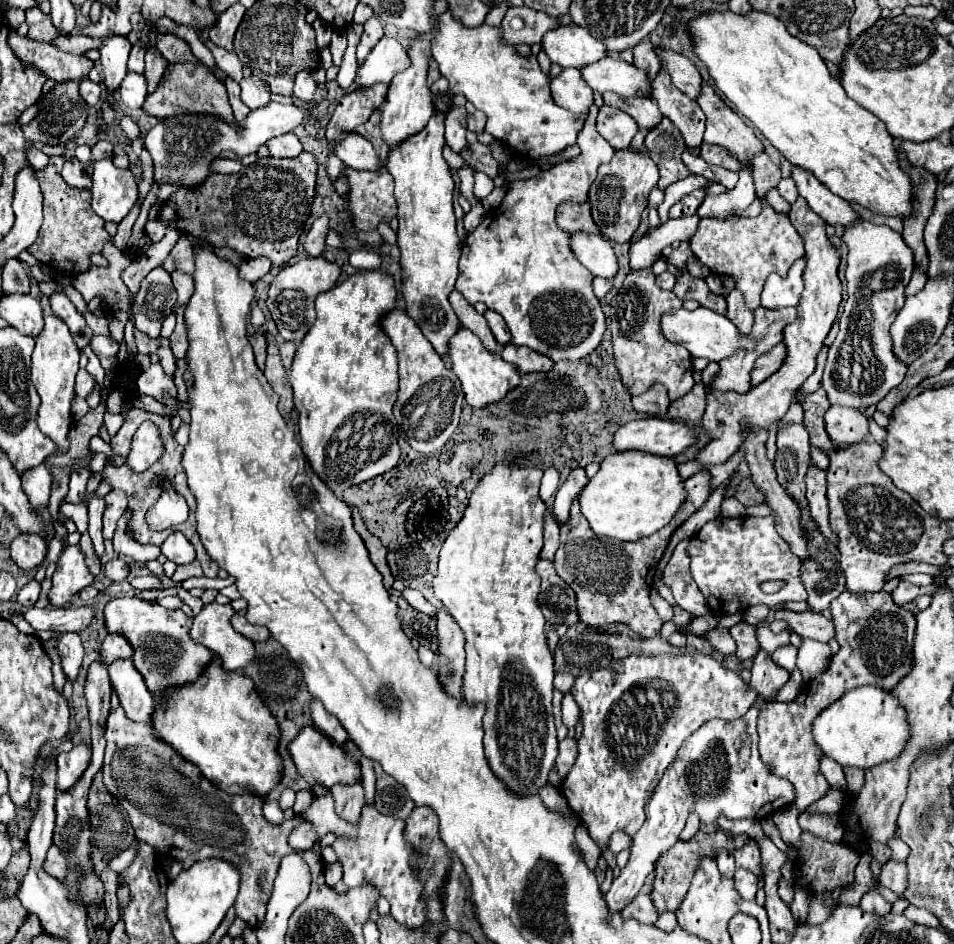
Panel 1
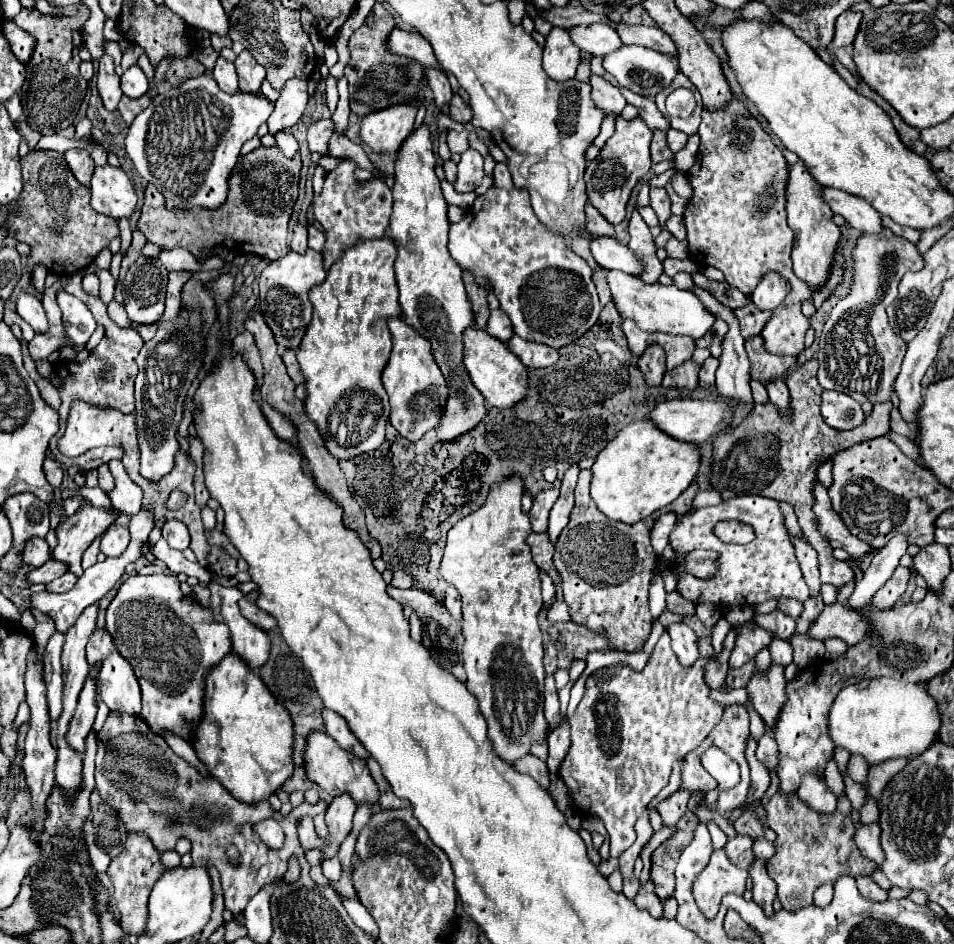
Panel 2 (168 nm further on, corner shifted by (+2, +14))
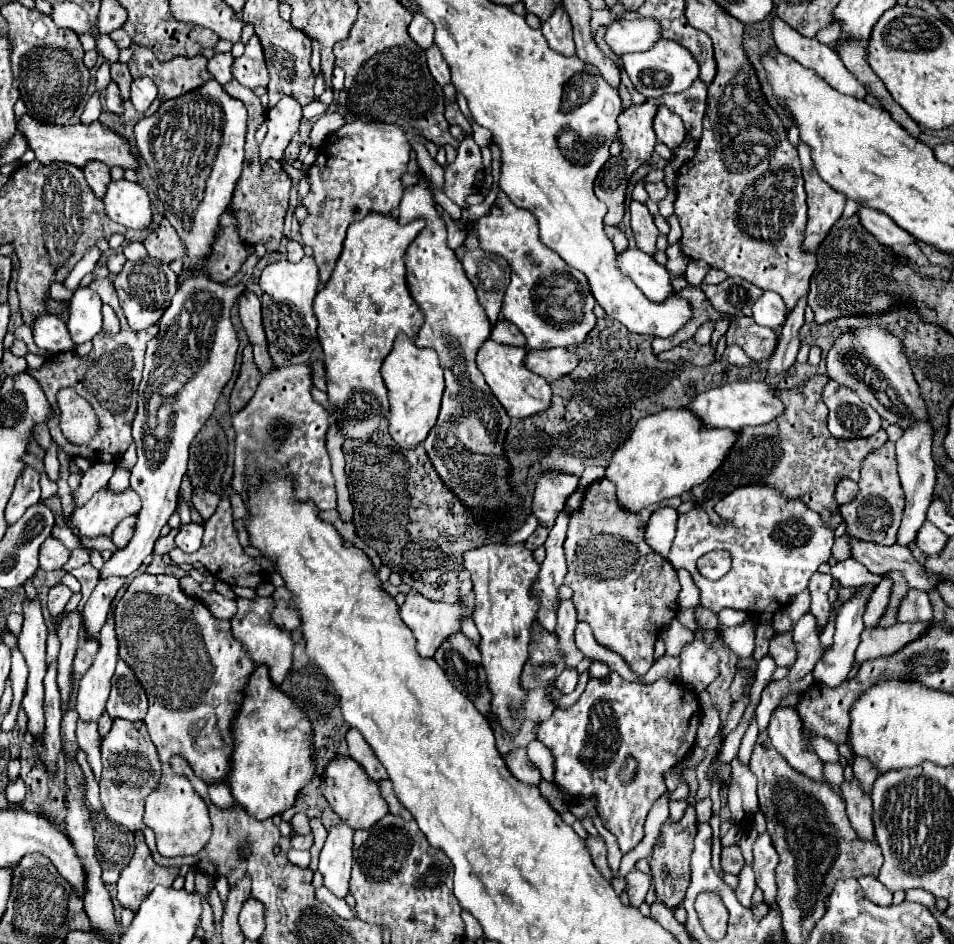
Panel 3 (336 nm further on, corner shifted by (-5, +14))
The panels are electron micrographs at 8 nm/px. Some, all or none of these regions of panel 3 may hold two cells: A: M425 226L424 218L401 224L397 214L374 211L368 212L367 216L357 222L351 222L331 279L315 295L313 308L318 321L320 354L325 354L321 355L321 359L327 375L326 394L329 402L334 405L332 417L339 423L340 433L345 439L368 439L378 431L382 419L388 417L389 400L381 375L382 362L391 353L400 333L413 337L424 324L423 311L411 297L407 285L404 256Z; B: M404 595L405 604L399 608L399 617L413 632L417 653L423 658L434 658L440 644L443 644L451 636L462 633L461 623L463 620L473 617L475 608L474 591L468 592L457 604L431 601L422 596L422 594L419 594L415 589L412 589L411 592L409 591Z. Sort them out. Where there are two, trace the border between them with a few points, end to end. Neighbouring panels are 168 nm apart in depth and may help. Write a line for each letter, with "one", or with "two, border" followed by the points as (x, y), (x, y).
A: one
B: one

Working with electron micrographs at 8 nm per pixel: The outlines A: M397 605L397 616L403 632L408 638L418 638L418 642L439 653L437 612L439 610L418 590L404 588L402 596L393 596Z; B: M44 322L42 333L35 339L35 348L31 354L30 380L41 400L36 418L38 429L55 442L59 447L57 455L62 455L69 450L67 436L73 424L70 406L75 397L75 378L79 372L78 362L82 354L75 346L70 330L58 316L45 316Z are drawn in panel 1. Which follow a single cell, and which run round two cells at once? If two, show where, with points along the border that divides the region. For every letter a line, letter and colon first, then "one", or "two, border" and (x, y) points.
A: two, border (402, 595), (419, 611), (435, 616)
B: one

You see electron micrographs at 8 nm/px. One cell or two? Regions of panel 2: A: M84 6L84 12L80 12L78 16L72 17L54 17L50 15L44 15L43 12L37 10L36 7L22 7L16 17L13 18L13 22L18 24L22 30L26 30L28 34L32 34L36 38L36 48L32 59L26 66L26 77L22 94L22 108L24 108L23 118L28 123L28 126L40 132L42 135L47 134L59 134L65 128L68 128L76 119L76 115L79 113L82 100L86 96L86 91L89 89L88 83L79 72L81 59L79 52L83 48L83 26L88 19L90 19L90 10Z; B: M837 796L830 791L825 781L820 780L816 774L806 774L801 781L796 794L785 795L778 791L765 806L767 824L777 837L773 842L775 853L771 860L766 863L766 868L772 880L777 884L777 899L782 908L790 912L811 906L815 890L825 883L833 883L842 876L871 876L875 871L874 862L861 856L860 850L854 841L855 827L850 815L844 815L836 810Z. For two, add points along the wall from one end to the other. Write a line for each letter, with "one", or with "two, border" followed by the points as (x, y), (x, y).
A: one
B: two, border (797, 794), (804, 803), (820, 813), (831, 813), (836, 810)

